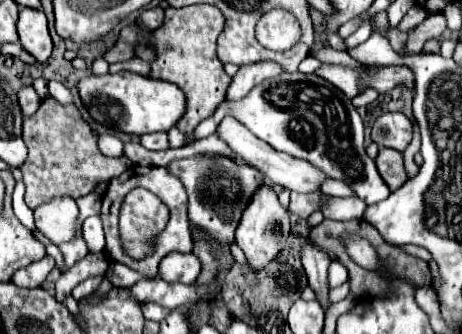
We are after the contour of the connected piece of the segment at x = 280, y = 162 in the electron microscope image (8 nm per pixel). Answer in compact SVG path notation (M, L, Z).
M224 118L218 128L216 128L216 136L220 140L224 140L228 144L228 148L232 152L236 152L242 160L246 160L248 164L252 164L254 168L258 168L270 182L286 188L286 190L294 190L294 192L318 192L322 182L328 178L320 168L316 168L310 162L304 162L300 158L294 158L290 154L278 152L274 150L270 144L262 142L260 138L254 138L254 134L250 134L240 122L234 122L234 118Z

